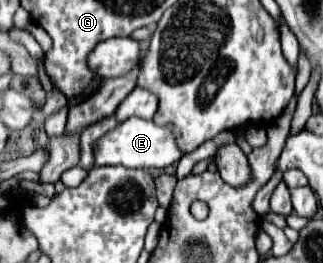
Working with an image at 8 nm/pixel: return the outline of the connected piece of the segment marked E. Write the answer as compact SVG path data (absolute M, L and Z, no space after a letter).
M128 118L116 126L116 132L108 132L100 144L96 144L96 166L124 166L124 168L144 168L162 170L176 164L182 158L180 146L174 138L174 126L158 126L154 120Z

